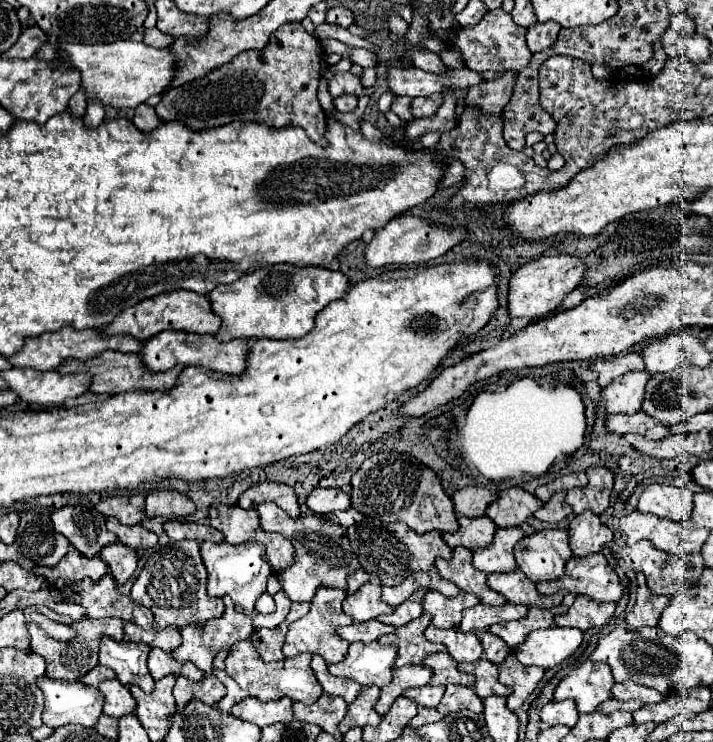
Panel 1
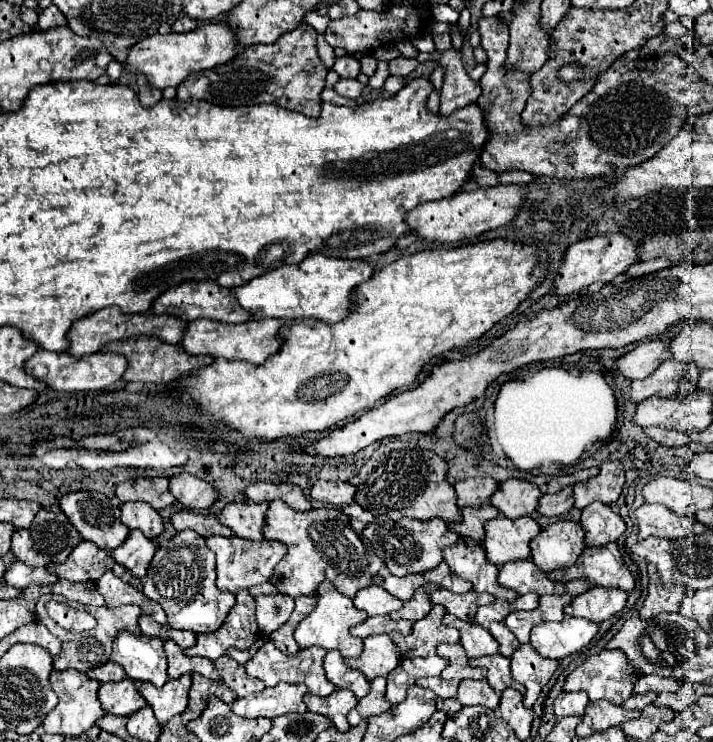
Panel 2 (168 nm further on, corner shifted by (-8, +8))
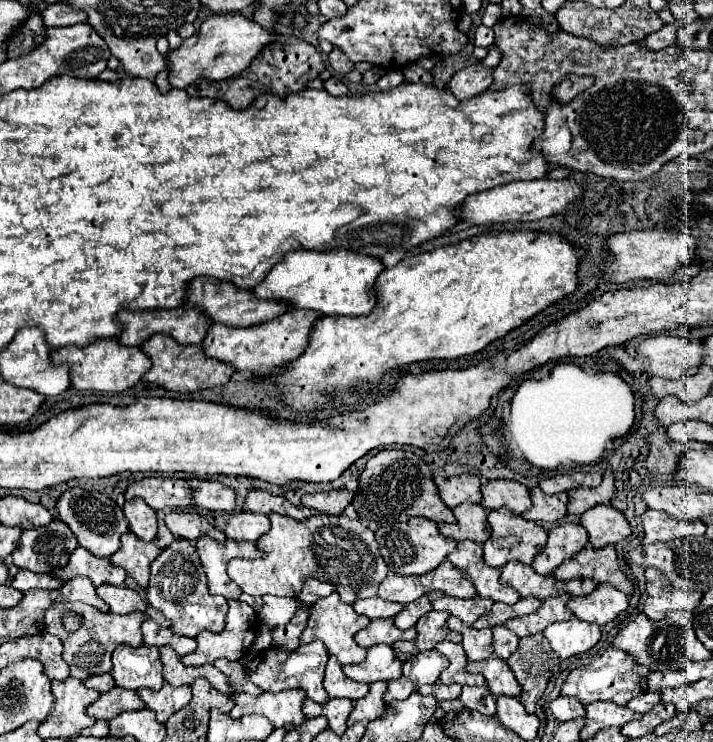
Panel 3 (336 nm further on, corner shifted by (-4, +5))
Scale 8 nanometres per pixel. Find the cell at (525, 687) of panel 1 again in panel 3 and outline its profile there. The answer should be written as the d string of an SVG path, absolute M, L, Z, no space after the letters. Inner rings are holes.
M537 633L523 637L507 663L523 689L519 695L521 705L527 709L527 713L535 713L535 705L543 695L549 677L559 671L557 655L545 641L543 633Z

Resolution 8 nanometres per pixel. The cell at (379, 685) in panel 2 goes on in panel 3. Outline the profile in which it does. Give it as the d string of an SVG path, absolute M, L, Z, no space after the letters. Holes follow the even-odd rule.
M383 681L373 683L371 689L369 689L369 693L363 699L355 701L355 709L351 711L347 725L359 723L359 721L361 723L369 723L369 721L379 719L385 713L385 709L387 709L387 705L383 701L385 691L387 691L387 683L383 683Z

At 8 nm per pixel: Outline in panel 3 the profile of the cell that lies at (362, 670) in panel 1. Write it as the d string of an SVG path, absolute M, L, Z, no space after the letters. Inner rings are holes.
M373 645L367 649L367 657L359 665L345 665L343 673L359 683L391 681L401 677L401 661L395 657L389 645Z

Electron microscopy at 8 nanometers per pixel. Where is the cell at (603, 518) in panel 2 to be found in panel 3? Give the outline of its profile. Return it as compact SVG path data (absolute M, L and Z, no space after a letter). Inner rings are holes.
M611 505L591 507L581 515L581 525L587 529L589 543L595 549L619 543L621 539L627 539L631 535L627 519Z

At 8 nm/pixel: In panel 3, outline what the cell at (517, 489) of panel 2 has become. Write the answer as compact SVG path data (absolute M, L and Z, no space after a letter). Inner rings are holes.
M509 479L487 481L481 493L483 493L481 505L491 511L507 509L515 515L523 515L531 507L529 489L517 481L509 481Z

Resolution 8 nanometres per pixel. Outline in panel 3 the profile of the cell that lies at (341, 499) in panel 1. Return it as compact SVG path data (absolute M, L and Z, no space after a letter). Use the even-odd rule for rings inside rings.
M331 489L331 491L319 491L319 493L309 493L301 497L301 503L309 509L315 509L319 513L327 515L341 515L345 507L351 503L353 493L347 489Z

